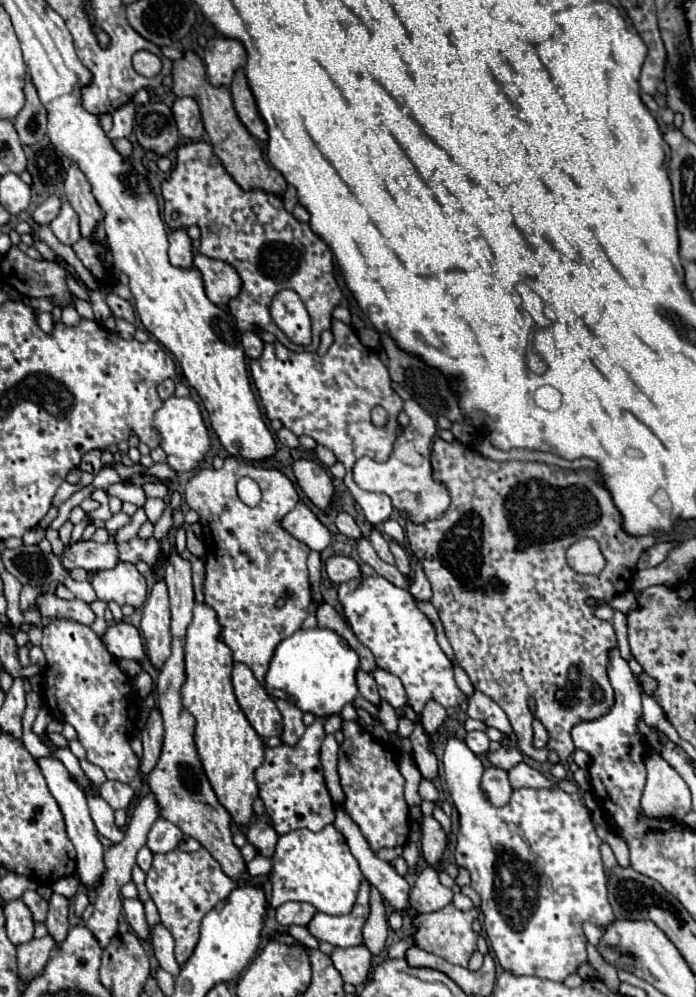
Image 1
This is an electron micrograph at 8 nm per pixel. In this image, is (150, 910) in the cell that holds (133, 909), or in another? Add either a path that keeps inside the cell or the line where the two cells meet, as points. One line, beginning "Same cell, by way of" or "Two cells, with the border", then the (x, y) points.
Two cells, with the border (144, 903), (143, 906), (145, 911), (145, 920), (147, 921), (147, 926), (149, 929), (147, 942)

